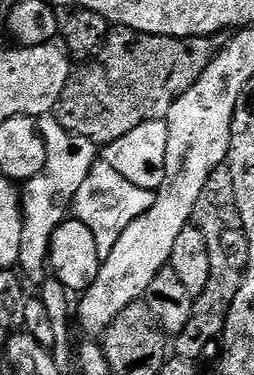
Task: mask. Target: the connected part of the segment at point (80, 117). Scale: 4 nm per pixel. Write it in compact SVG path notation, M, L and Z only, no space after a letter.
M111 29L103 50L71 73L64 92L58 97L58 123L69 134L78 134L101 148L112 144L112 140L120 140L120 136L128 136L140 124L163 121L172 104L204 76L223 45L223 39L218 36L173 38Z

